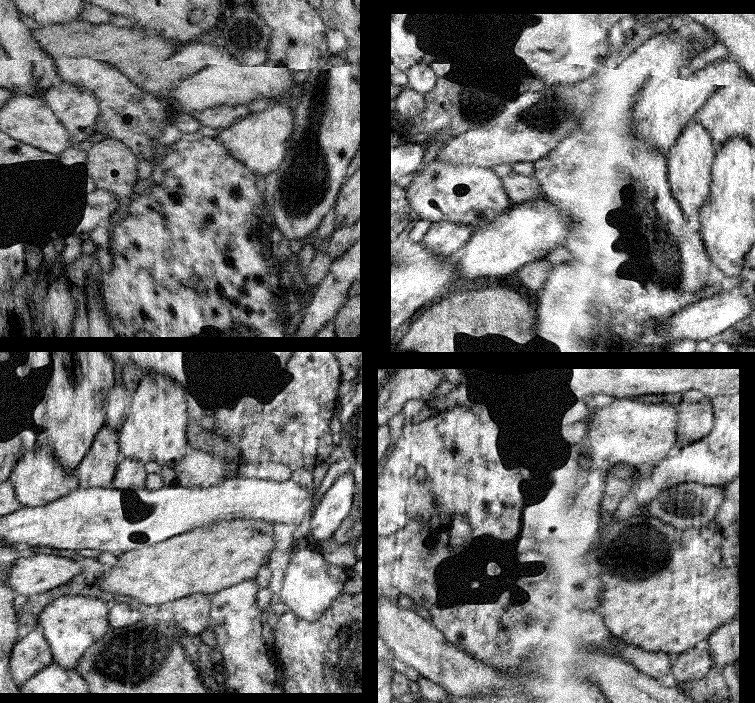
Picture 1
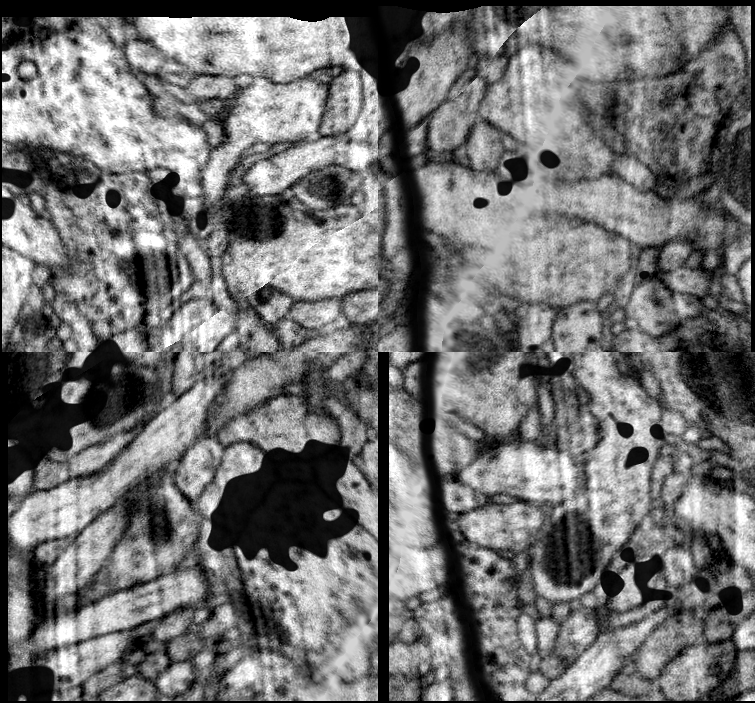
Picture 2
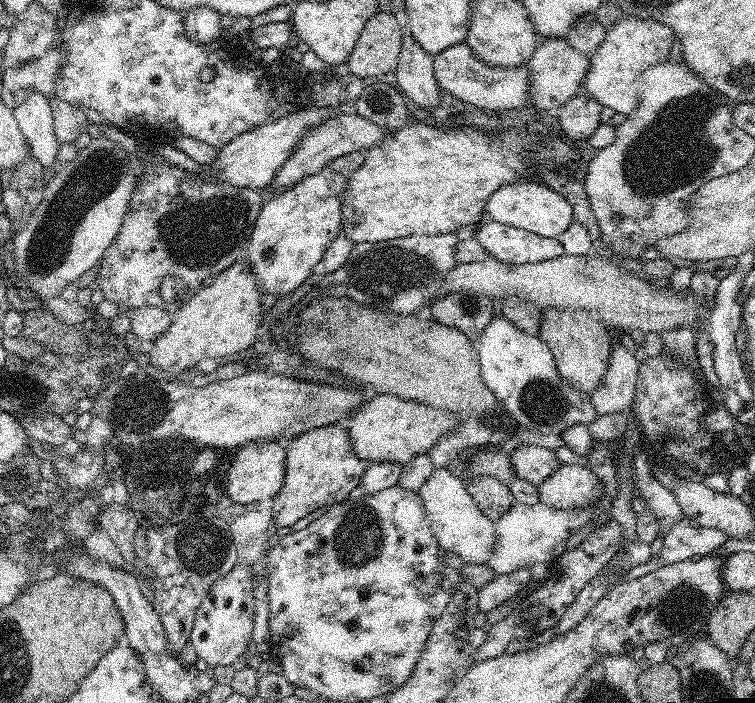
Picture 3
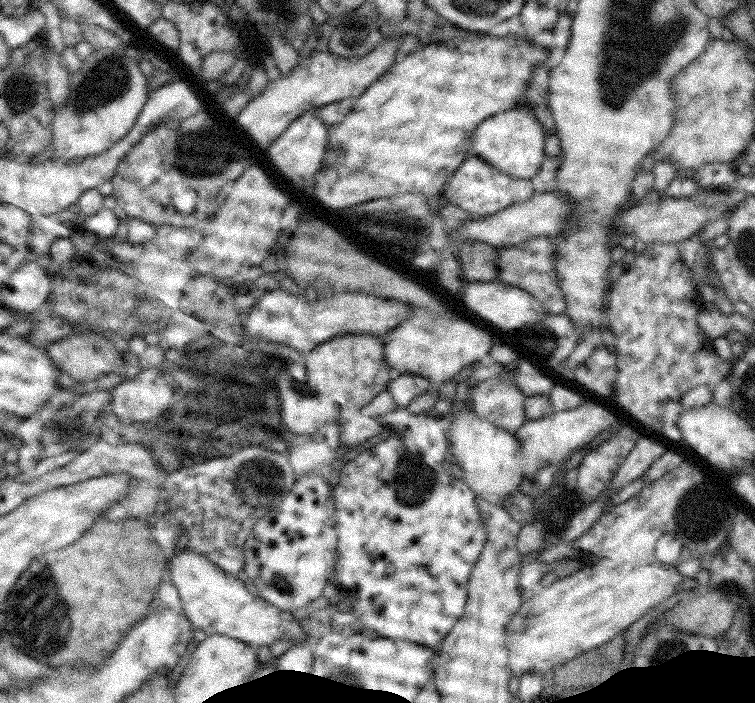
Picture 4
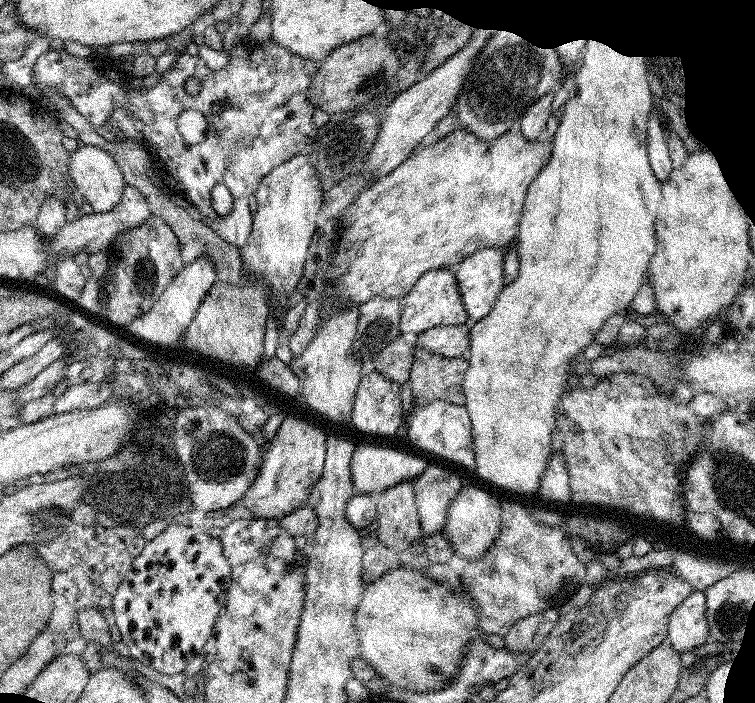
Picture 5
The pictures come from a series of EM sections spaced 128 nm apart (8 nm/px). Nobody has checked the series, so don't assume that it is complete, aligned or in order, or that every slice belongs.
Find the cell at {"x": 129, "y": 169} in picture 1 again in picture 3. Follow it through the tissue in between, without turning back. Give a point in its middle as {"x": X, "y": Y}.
{"x": 493, "y": 497}

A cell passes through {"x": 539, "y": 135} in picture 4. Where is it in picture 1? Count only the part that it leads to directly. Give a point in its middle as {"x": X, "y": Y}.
{"x": 41, "y": 573}

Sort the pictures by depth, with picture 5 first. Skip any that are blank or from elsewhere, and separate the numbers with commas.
5, 4, 3, 2, 1

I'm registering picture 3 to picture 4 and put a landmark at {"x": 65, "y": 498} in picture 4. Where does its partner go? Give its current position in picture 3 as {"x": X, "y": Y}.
{"x": 27, "y": 545}

